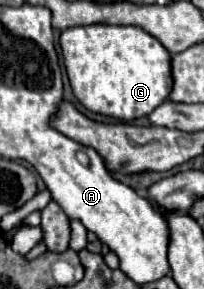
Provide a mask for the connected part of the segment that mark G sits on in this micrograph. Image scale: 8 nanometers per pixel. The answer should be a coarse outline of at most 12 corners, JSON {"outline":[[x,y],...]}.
{"outline":[[75,26],[73,94],[129,122],[171,94],[171,54],[137,26]]}

